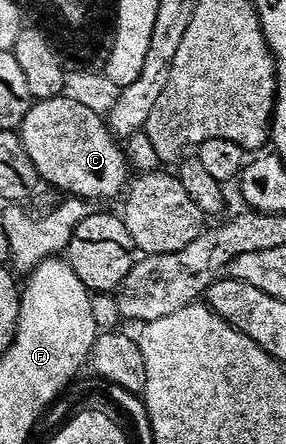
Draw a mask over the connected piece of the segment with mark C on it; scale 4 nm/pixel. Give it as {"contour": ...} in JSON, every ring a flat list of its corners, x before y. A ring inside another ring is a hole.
{"contour":[[58,96,34,101,23,116,19,133,23,140,23,148,27,148,27,156,31,156,31,164,35,164,38,179,42,183,50,182,51,185,58,186,59,189,65,190,61,192,68,192,72,197,96,200,96,198,113,198,117,193,118,197,130,181,129,162,121,151,122,143,109,130,102,115,84,104,79,104,76,100]]}

